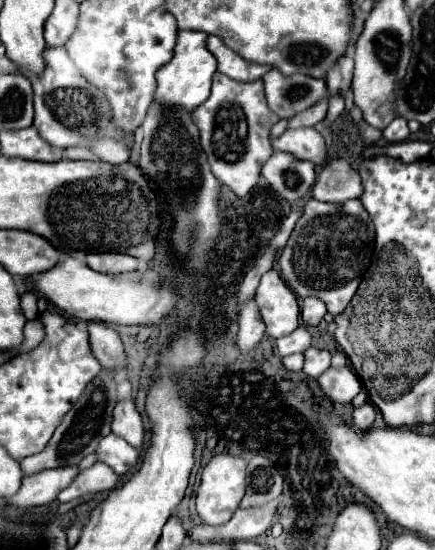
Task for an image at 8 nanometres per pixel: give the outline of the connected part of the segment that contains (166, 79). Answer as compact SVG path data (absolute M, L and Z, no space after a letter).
M178 31L178 41L174 47L172 61L162 65L162 69L158 69L156 73L158 79L158 89L154 95L156 101L168 105L180 105L192 111L194 107L198 107L202 101L208 99L212 75L216 71L216 57L206 49L206 37L208 33L202 31Z

